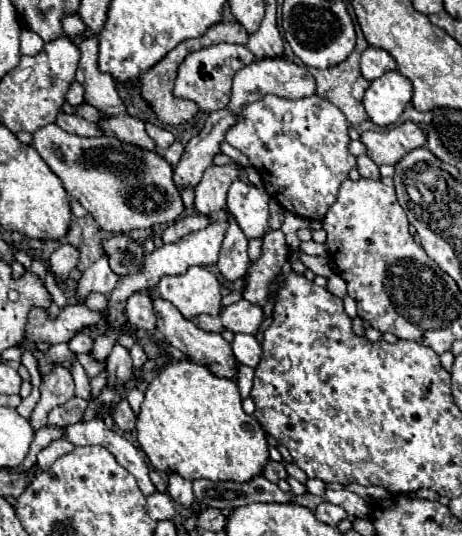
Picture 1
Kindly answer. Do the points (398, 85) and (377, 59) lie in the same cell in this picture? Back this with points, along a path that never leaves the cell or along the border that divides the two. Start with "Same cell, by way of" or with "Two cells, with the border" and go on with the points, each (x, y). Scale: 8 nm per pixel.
Two cells, with the border (371, 81), (376, 80), (376, 78), (380, 78), (380, 76), (383, 76), (384, 74), (386, 74), (386, 72), (391, 72), (397, 69)

